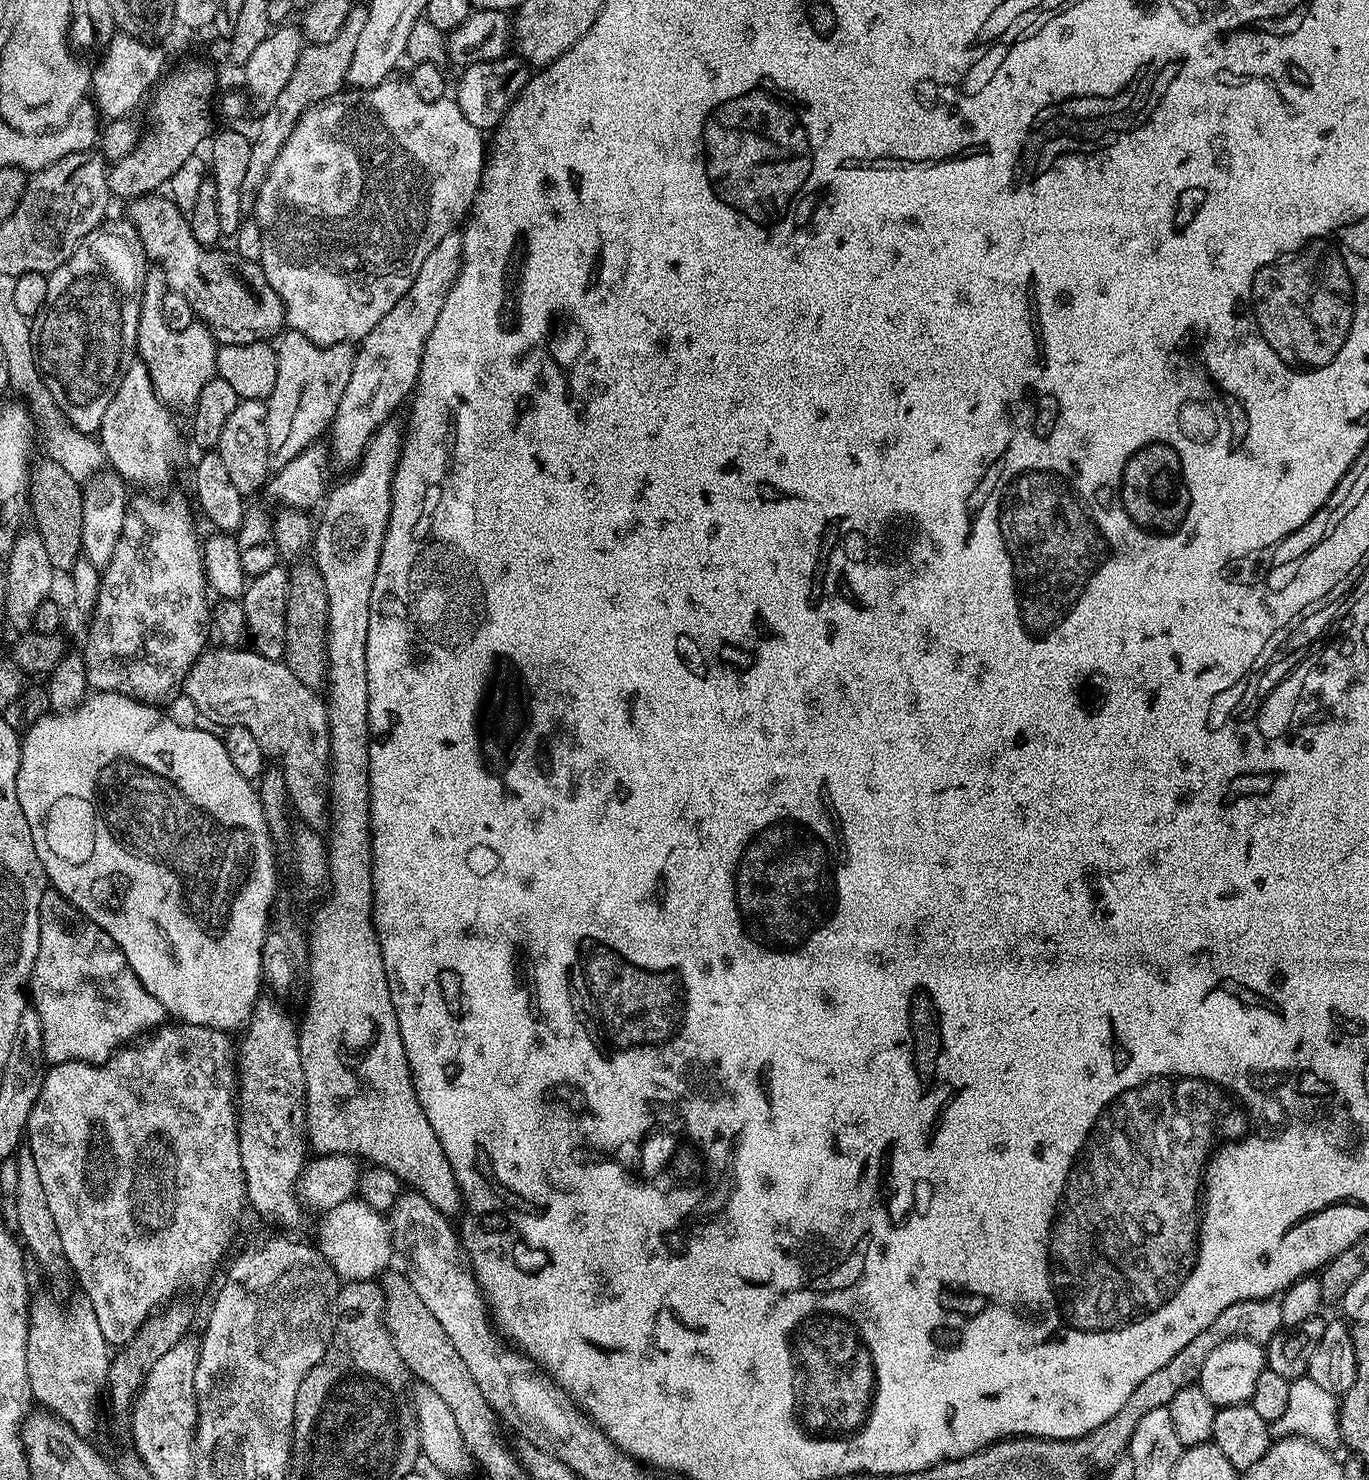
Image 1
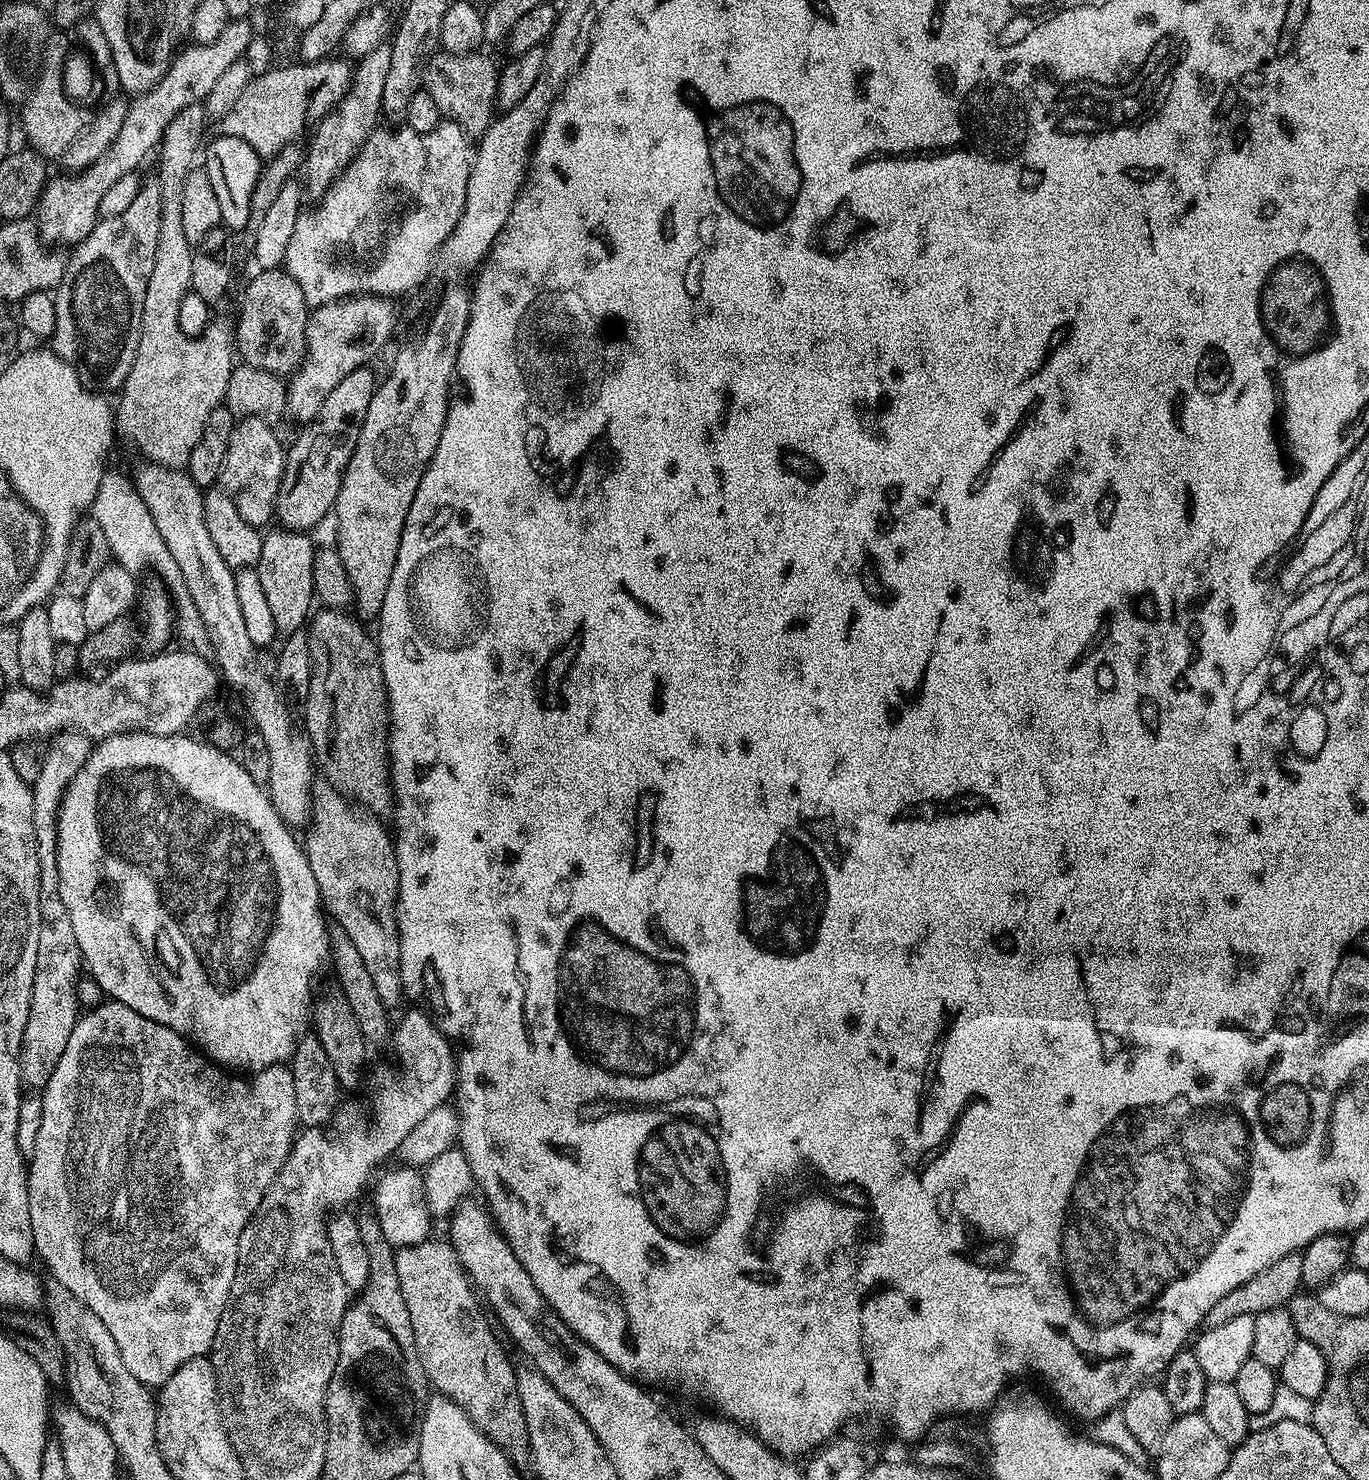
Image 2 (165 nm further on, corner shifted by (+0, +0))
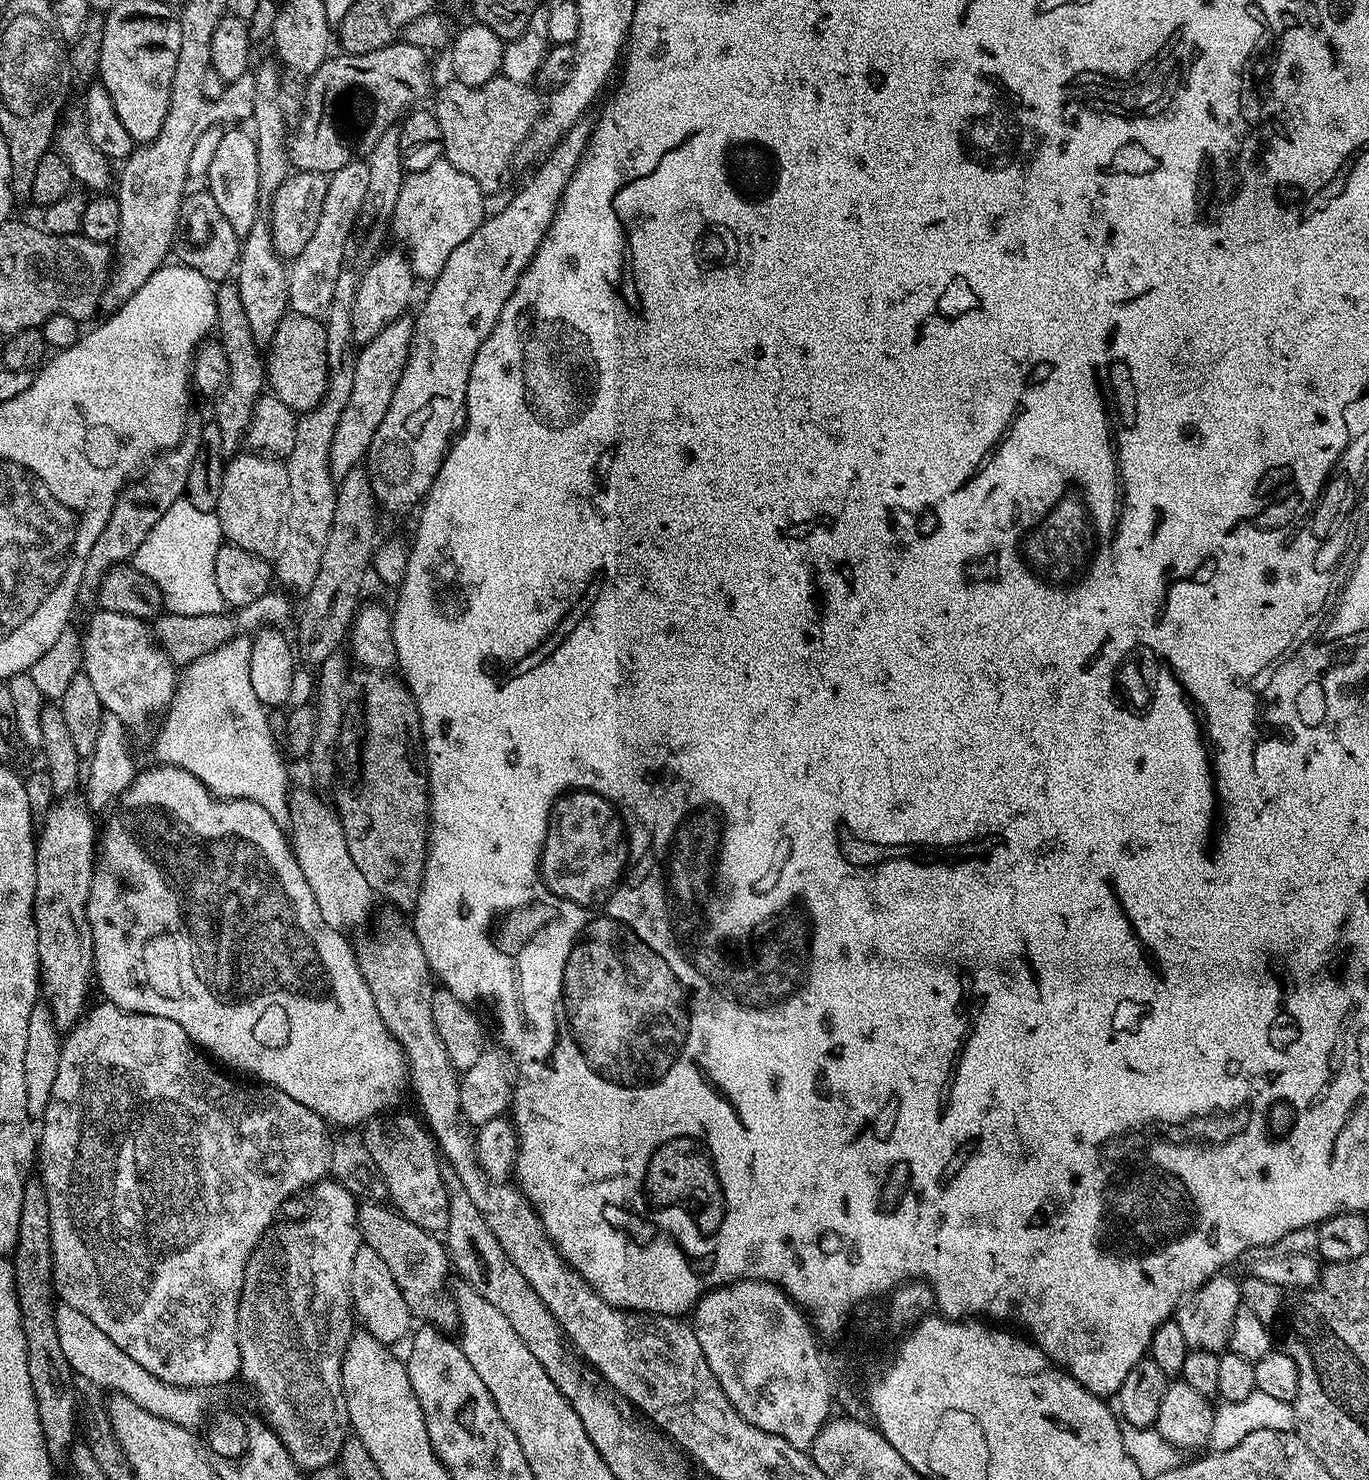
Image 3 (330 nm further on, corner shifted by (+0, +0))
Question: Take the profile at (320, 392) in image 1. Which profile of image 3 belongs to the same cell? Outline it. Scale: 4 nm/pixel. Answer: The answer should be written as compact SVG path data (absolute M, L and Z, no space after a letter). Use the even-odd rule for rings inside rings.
M381 251L365 268L368 269L360 272L358 294L354 294L352 307L352 338L360 346L370 343L390 321L409 311L408 303L412 300L412 287L418 284L412 263L408 261L403 251Z

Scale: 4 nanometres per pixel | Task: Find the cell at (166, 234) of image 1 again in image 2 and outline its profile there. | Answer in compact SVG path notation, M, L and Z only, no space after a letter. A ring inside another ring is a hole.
M283 267L265 268L255 274L244 288L244 309L234 320L234 348L243 363L288 378L308 353L306 330L310 306L298 282Z

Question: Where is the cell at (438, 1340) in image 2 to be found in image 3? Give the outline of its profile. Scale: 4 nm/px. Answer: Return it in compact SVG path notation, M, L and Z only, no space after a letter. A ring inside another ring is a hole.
M364 1202L359 1205L358 1226L360 1227L361 1241L367 1247L378 1250L378 1255L381 1256L382 1262L386 1262L390 1274L394 1274L394 1282L398 1282L398 1290L402 1290L402 1298L406 1298L406 1306L411 1312L419 1319L421 1316L424 1319L421 1321L441 1330L455 1329L458 1324L456 1301L450 1295L449 1289L448 1292L444 1289L448 1284L448 1272L450 1276L450 1261L445 1241L439 1235L422 1230L422 1226L414 1226L414 1222L410 1222L404 1216L401 1216L395 1207L382 1207L386 1206L381 1206L376 1202Z

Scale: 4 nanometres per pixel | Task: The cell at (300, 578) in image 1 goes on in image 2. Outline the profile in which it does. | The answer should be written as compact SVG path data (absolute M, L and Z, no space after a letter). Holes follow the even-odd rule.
M321 607L319 611L306 628L310 646L310 686L302 705L302 728L312 744L319 767L320 764L324 767L327 783L361 809L384 818L393 807L394 797L388 762L388 687L382 678L380 649L377 641L364 633L365 625L359 619L348 617L345 611L335 612L333 608Z

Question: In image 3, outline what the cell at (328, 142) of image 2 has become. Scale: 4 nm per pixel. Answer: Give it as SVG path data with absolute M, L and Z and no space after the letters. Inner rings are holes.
M353 158L328 176L322 214L318 214L318 226L310 242L306 242L302 254L298 254L288 268L288 302L291 311L317 318L327 313L330 298L334 298L334 282L338 282L338 274L346 267L344 252L346 256L360 219L369 175L367 163L363 159Z

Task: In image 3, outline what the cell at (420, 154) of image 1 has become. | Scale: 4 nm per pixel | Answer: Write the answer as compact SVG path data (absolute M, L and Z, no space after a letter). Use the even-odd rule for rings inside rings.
M443 158L436 160L434 166L426 166L426 170L405 175L398 194L398 204L390 221L390 232L405 244L403 247L408 261L412 263L413 273L421 281L431 282L438 274L442 274L442 266L446 266L450 254L454 254L454 250L458 250L458 246L462 246L462 242L466 242L466 238L478 230L480 223L486 219L484 200L486 196L481 192L478 182L474 182L470 174L462 174L462 170Z

